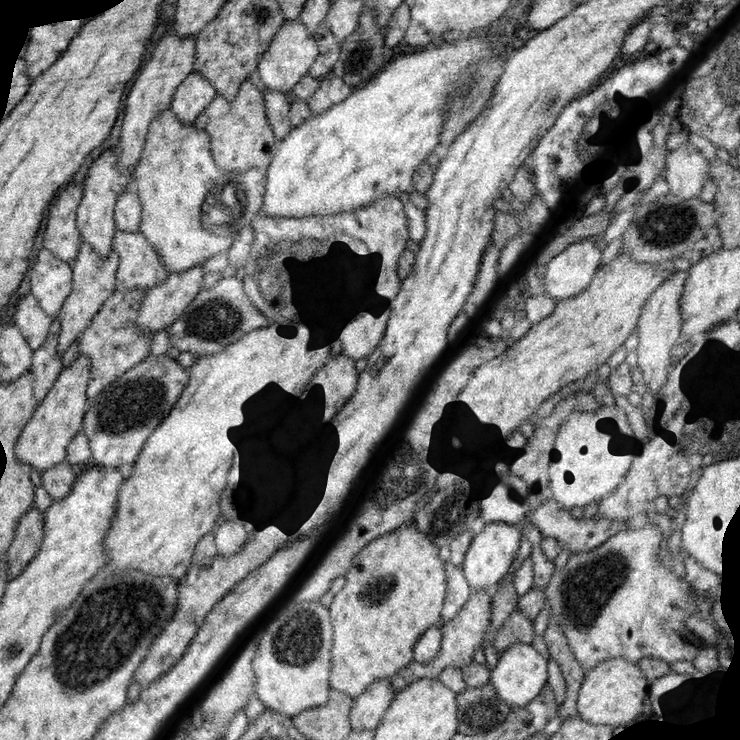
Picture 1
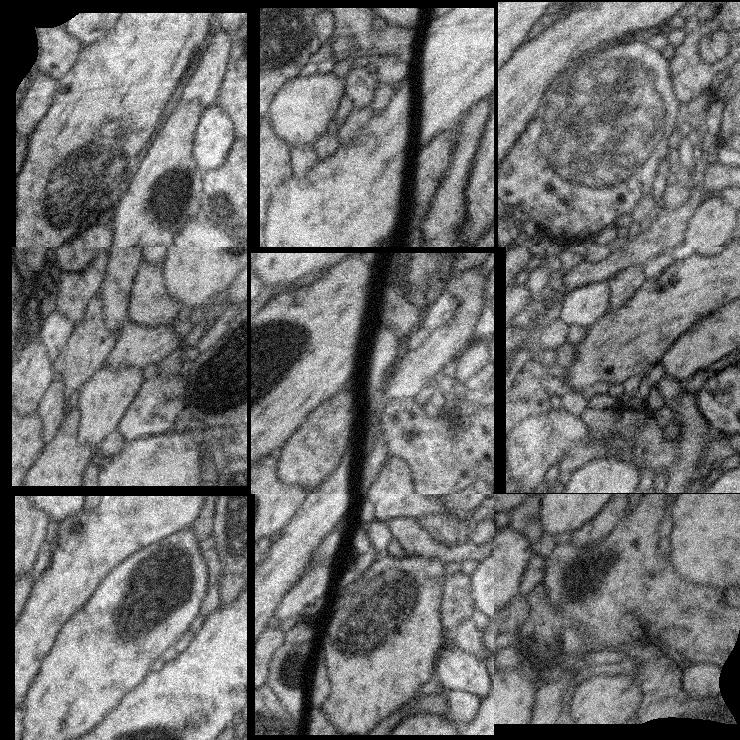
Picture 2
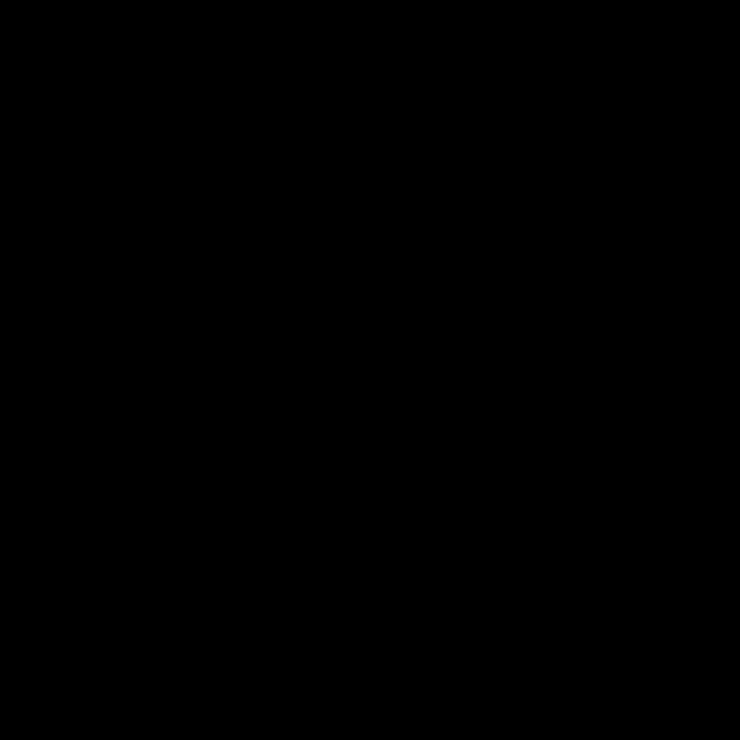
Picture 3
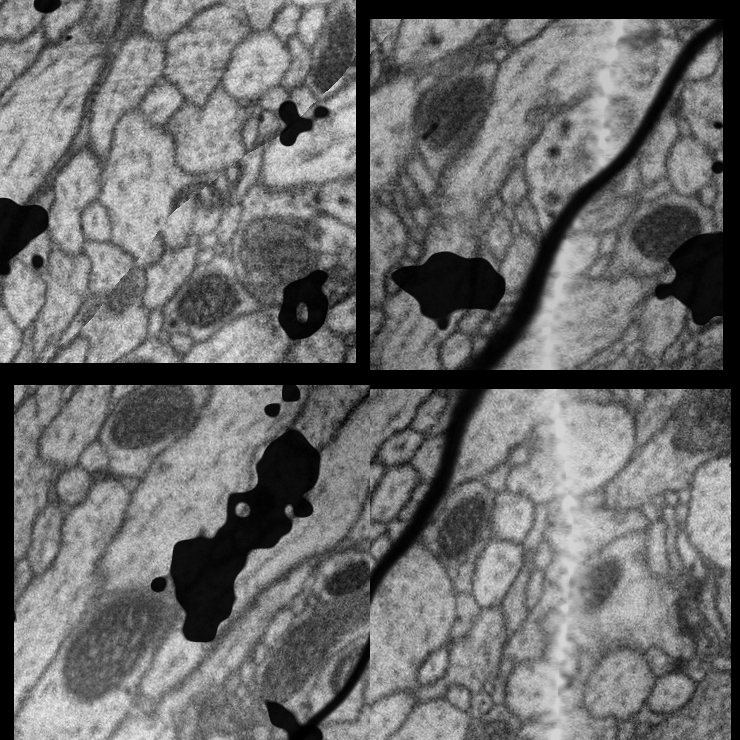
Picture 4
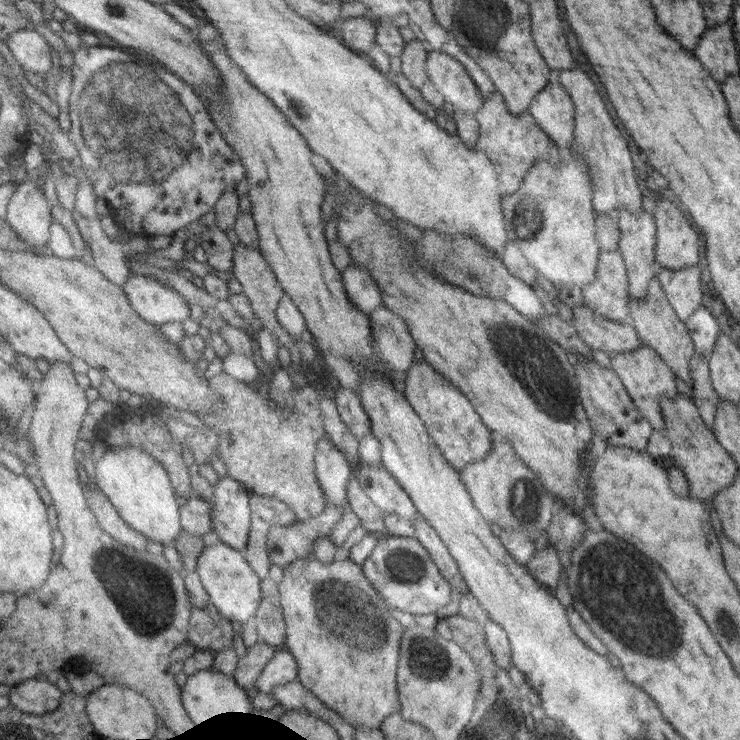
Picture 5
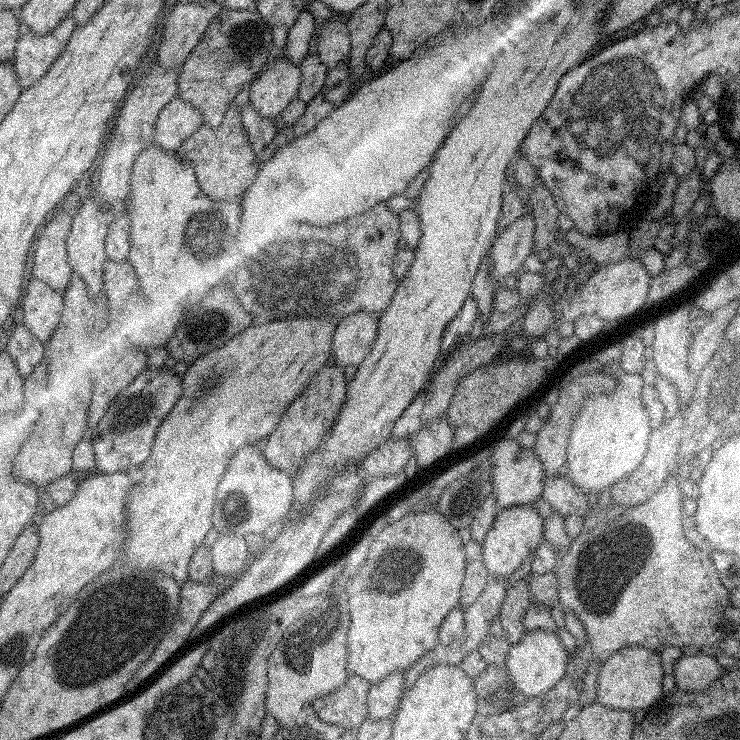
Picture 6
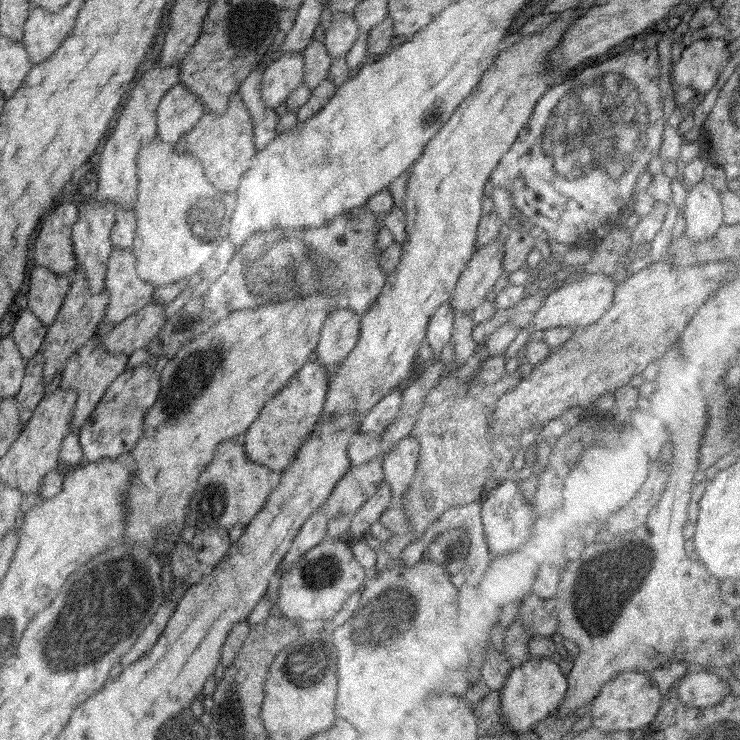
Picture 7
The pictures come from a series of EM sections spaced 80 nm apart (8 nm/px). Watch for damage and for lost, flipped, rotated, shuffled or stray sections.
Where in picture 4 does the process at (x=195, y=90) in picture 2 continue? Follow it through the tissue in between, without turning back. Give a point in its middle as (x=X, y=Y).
(x=169, y=6)

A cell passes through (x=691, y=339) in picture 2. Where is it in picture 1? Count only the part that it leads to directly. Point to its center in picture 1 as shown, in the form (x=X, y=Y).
(x=716, y=288)

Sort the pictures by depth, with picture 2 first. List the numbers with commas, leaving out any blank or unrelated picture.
2, 5, 7, 6, 1, 4

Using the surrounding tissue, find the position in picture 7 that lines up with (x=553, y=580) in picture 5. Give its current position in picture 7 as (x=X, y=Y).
(x=180, y=587)

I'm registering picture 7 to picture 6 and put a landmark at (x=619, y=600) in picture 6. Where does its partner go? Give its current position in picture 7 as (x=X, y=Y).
(x=618, y=621)

